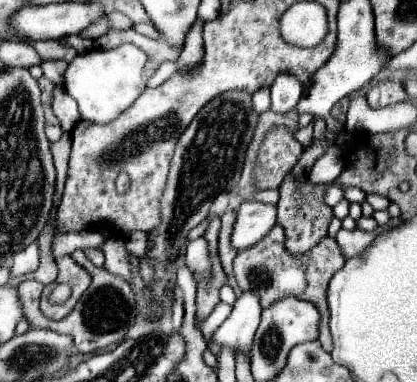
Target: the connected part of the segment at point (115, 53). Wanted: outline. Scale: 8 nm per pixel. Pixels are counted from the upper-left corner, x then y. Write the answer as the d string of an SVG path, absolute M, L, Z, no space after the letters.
M120 44L112 50L90 50L84 54L78 54L66 70L64 76L64 88L66 92L78 102L82 120L90 122L112 122L116 116L120 116L132 102L144 92L146 88L146 76L144 76L144 64L146 54L134 46L134 44Z

